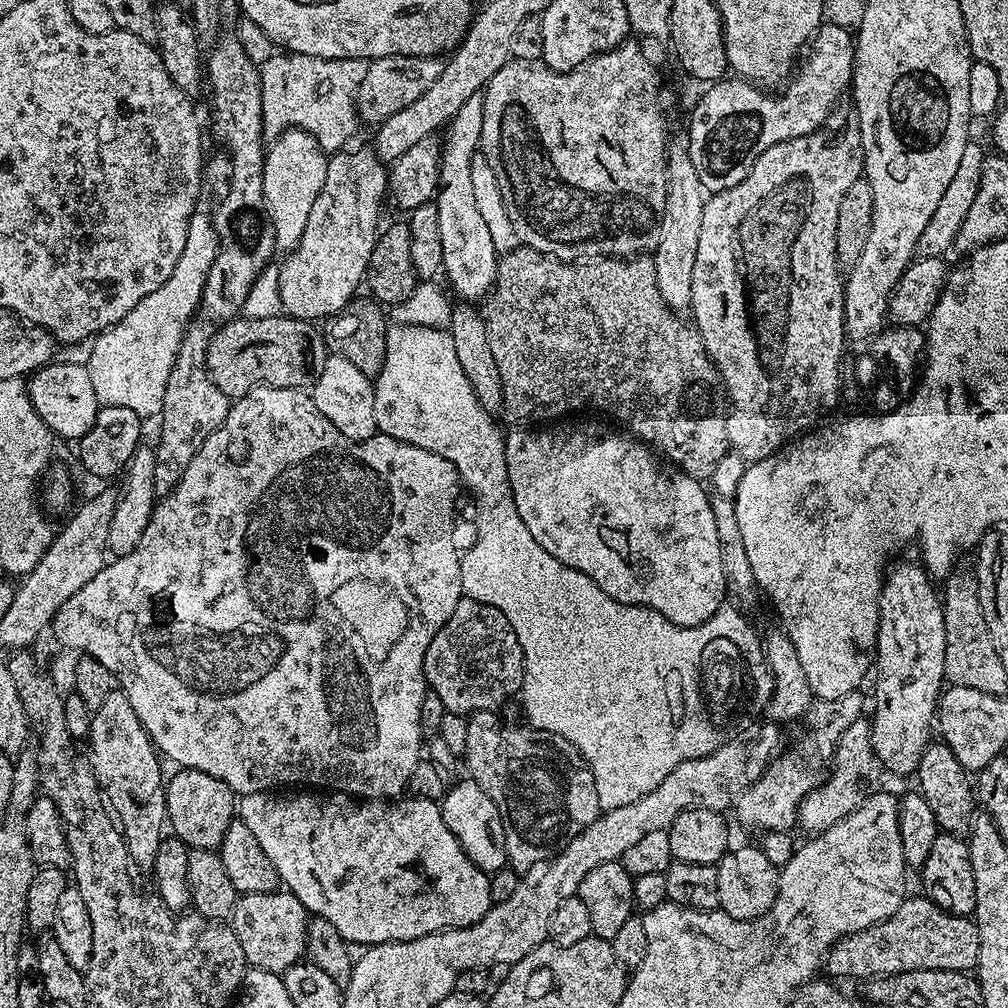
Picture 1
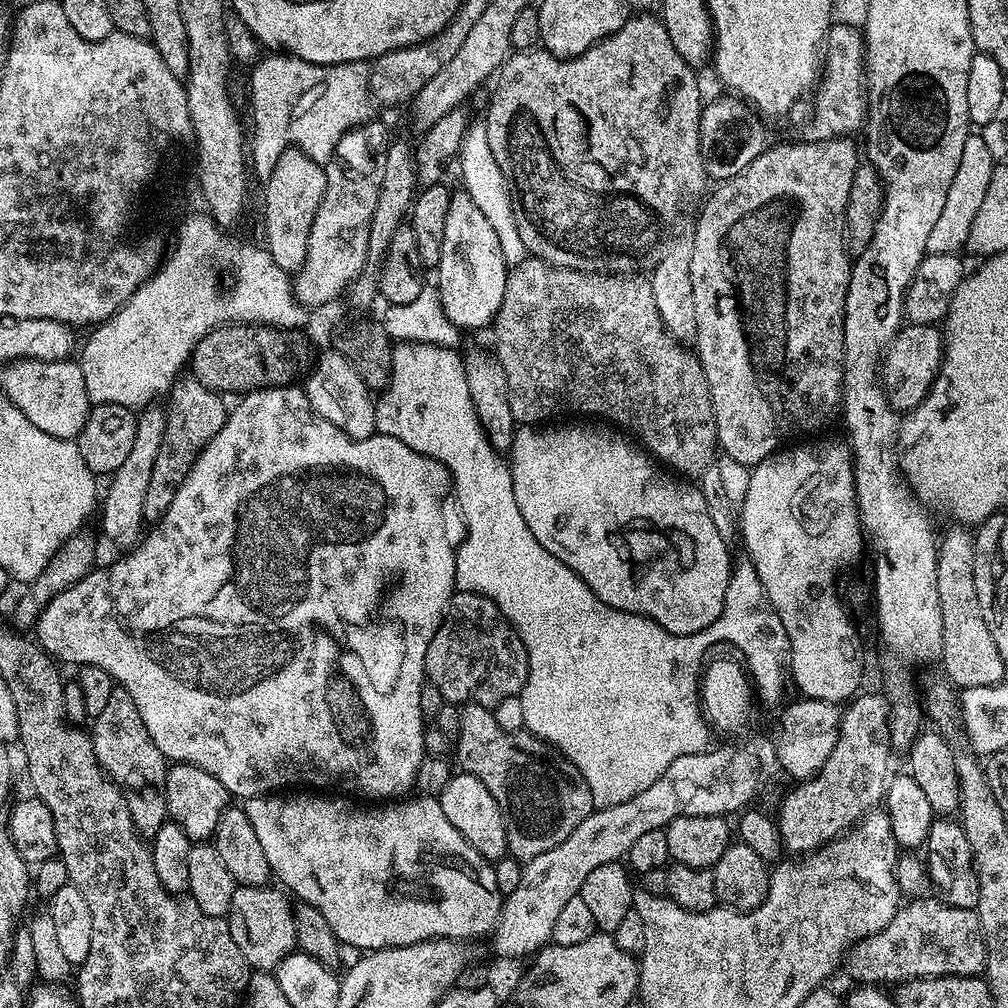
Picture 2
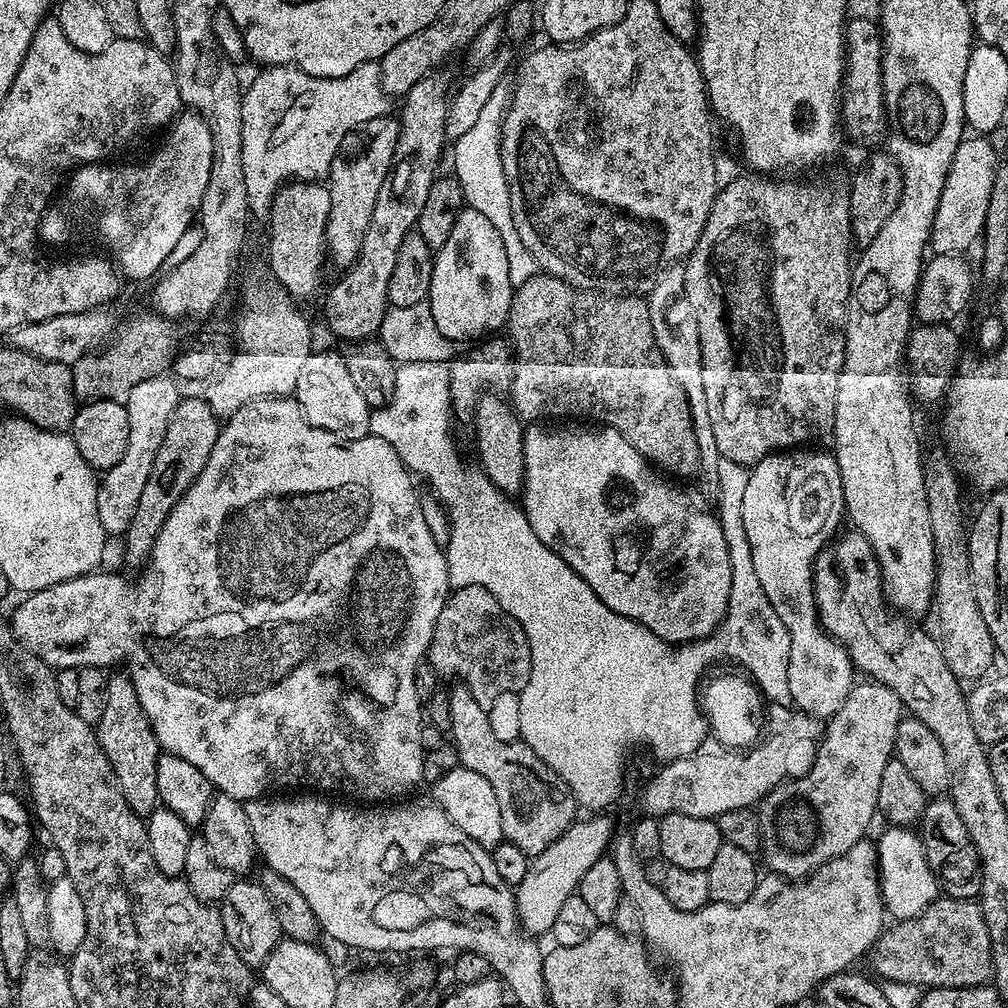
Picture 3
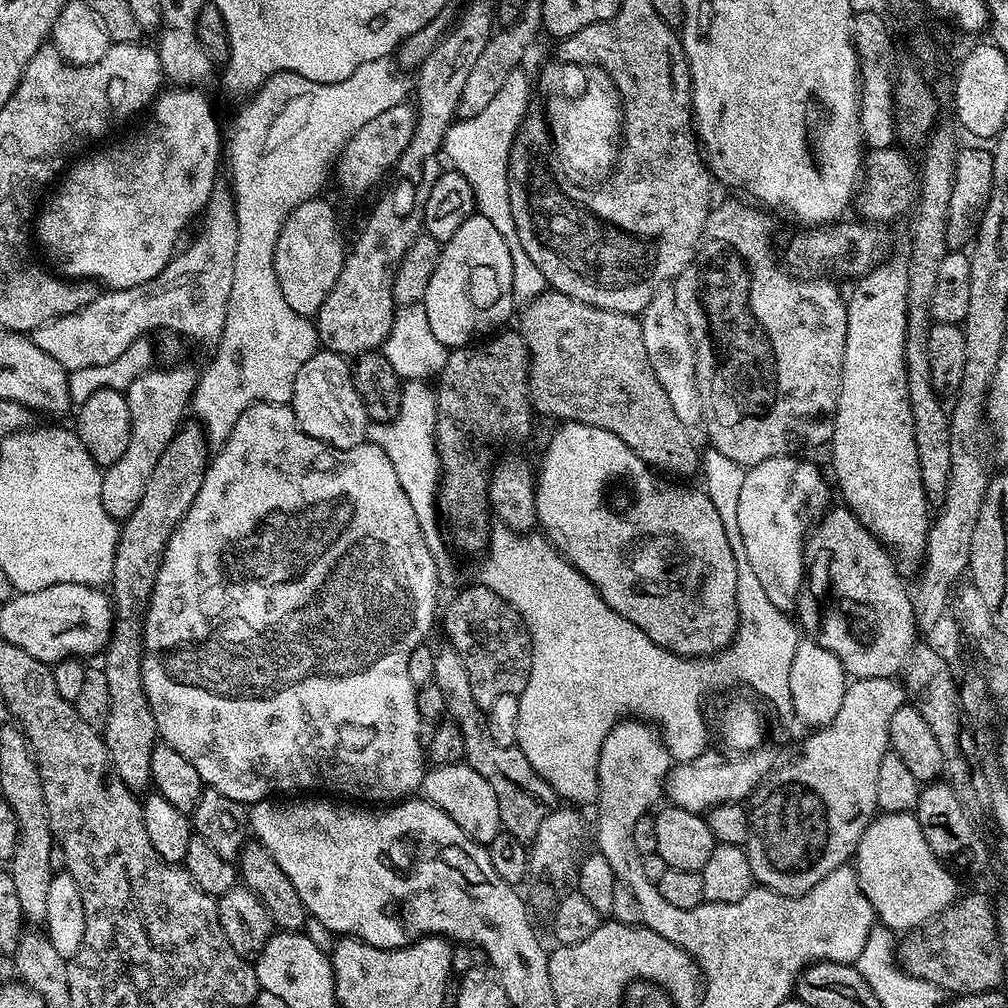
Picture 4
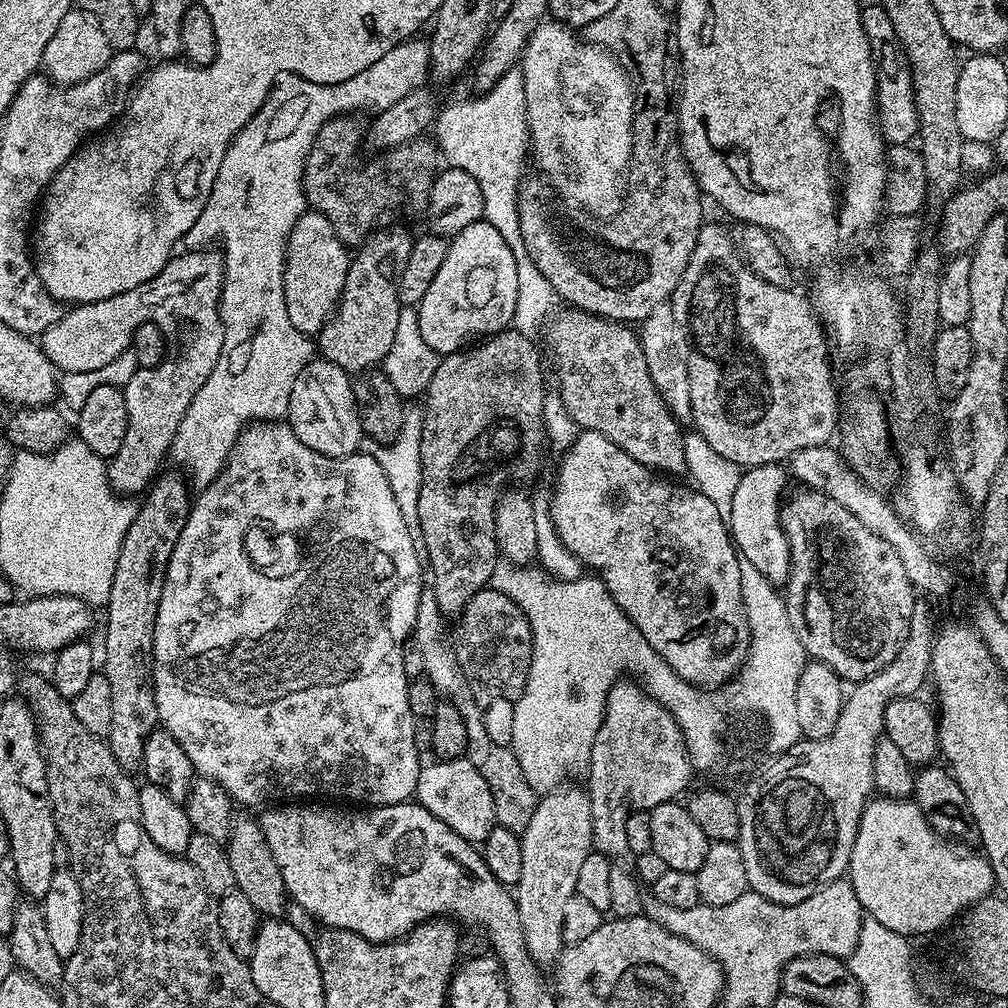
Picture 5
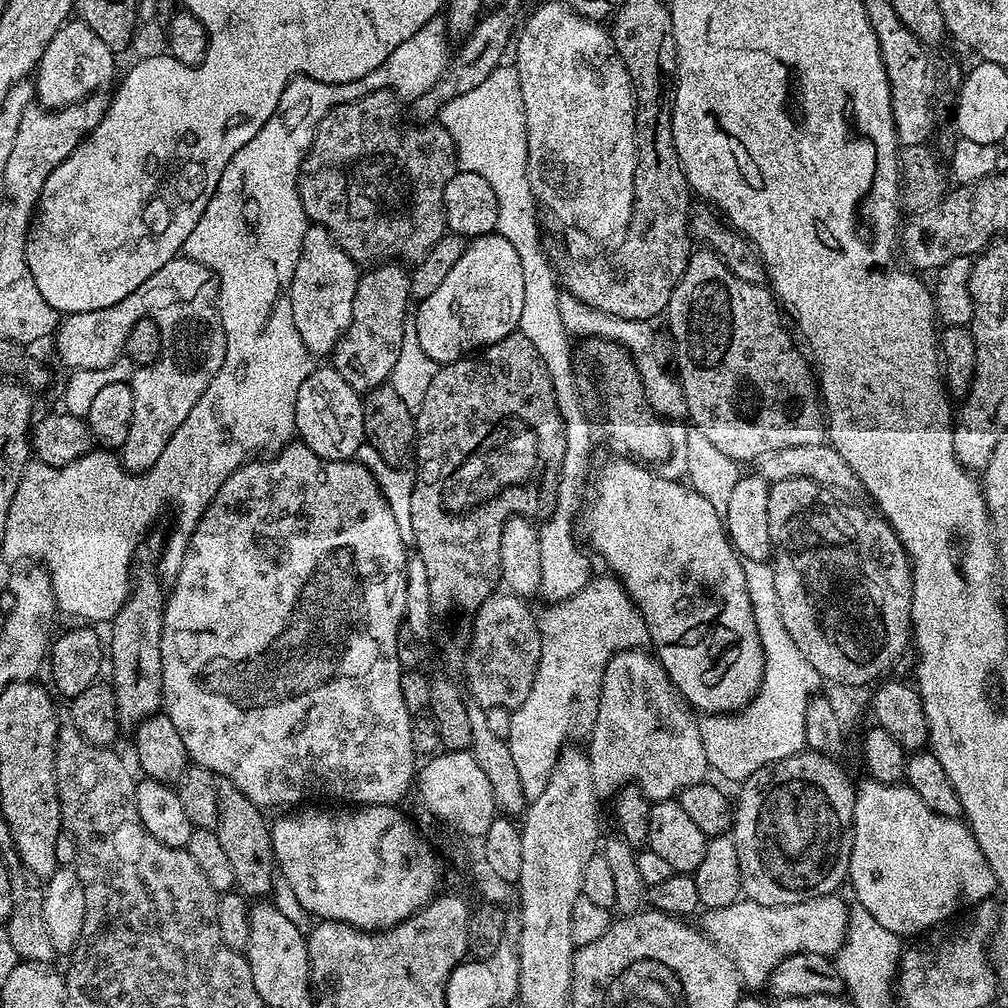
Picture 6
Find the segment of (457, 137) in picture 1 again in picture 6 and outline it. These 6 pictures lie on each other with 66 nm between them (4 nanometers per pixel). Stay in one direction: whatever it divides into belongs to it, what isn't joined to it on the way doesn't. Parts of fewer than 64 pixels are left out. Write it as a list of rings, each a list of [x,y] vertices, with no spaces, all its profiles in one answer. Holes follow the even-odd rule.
[[[498,234],[473,236],[467,241],[462,258],[454,262],[450,274],[446,274],[442,286],[430,294],[430,298],[419,301],[420,308],[414,313],[418,341],[422,350],[433,359],[437,365],[453,364],[465,356],[486,348],[488,345],[506,338],[511,332],[517,331],[522,318],[522,262],[518,262],[518,253],[514,246],[506,242]]]

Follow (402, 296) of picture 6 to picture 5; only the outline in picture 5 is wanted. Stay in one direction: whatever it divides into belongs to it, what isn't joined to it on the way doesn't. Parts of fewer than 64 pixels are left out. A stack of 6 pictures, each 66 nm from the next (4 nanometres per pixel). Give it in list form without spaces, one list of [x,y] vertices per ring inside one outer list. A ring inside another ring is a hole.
[[[383,228],[373,231],[359,245],[357,252],[360,253],[357,256],[355,253],[348,265],[340,303],[332,313],[332,319],[325,322],[324,329],[318,333],[319,355],[342,366],[349,374],[367,372],[383,365],[398,327],[402,307],[398,294],[400,275],[406,266],[406,258],[410,258],[414,236],[404,228]]]

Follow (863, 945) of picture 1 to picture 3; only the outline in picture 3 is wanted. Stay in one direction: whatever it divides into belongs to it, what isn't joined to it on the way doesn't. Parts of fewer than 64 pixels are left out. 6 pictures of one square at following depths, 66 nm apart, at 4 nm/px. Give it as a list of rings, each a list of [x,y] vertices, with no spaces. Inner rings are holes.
[[[937,898],[934,903],[926,910],[922,910],[920,916],[915,916],[909,920],[896,920],[892,925],[885,927],[880,933],[880,937],[876,939],[876,943],[870,949],[870,957],[872,956],[871,971],[877,977],[882,976],[883,981],[891,984],[912,984],[921,990],[930,988],[969,988],[970,986],[978,986],[979,984],[988,984],[993,979],[992,971],[992,943],[990,942],[990,930],[986,926],[986,918],[982,914],[979,903],[976,900],[953,900],[951,898]]]

